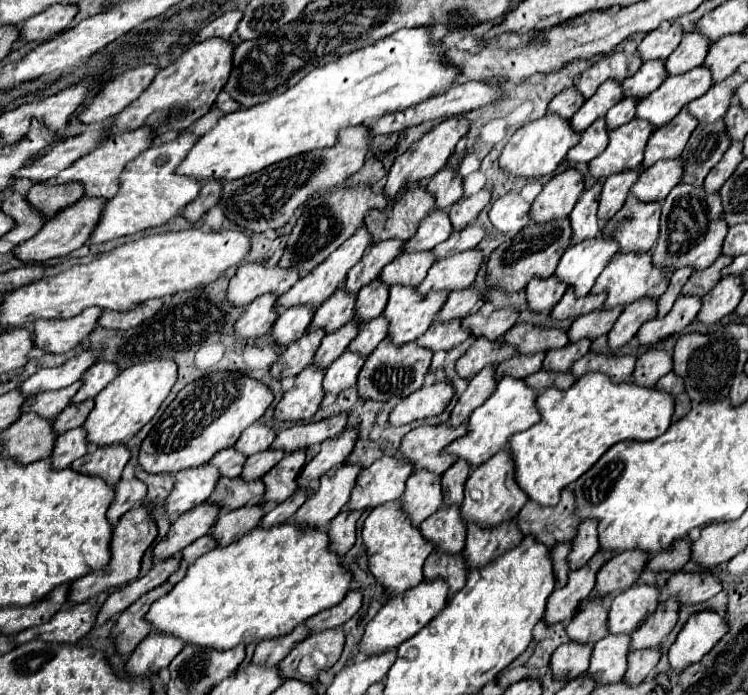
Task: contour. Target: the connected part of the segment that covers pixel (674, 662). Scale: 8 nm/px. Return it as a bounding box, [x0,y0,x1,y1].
[669,609,729,669]

